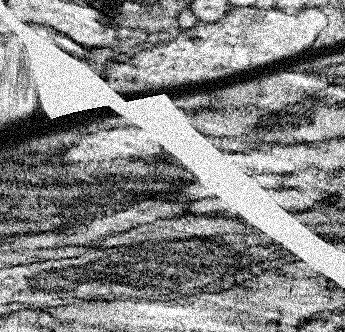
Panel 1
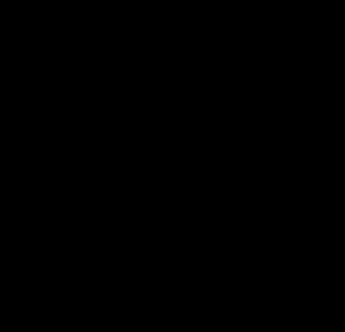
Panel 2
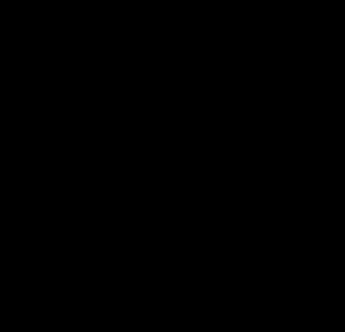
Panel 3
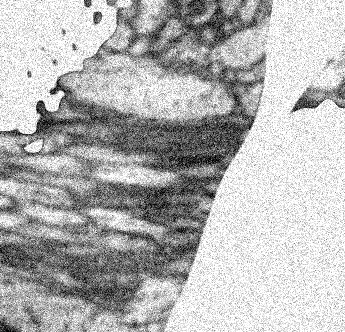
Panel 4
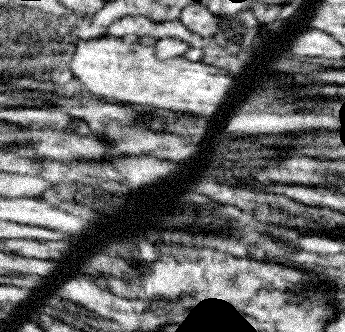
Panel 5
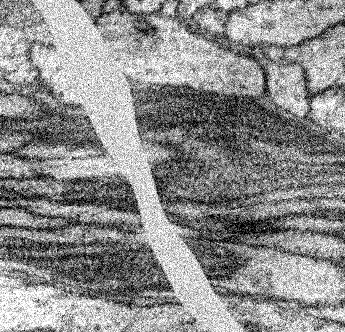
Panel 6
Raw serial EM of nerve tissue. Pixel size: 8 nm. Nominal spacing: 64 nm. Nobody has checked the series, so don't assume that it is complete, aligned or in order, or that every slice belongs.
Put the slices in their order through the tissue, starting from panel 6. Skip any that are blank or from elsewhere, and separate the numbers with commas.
6, 4, 1, 5

